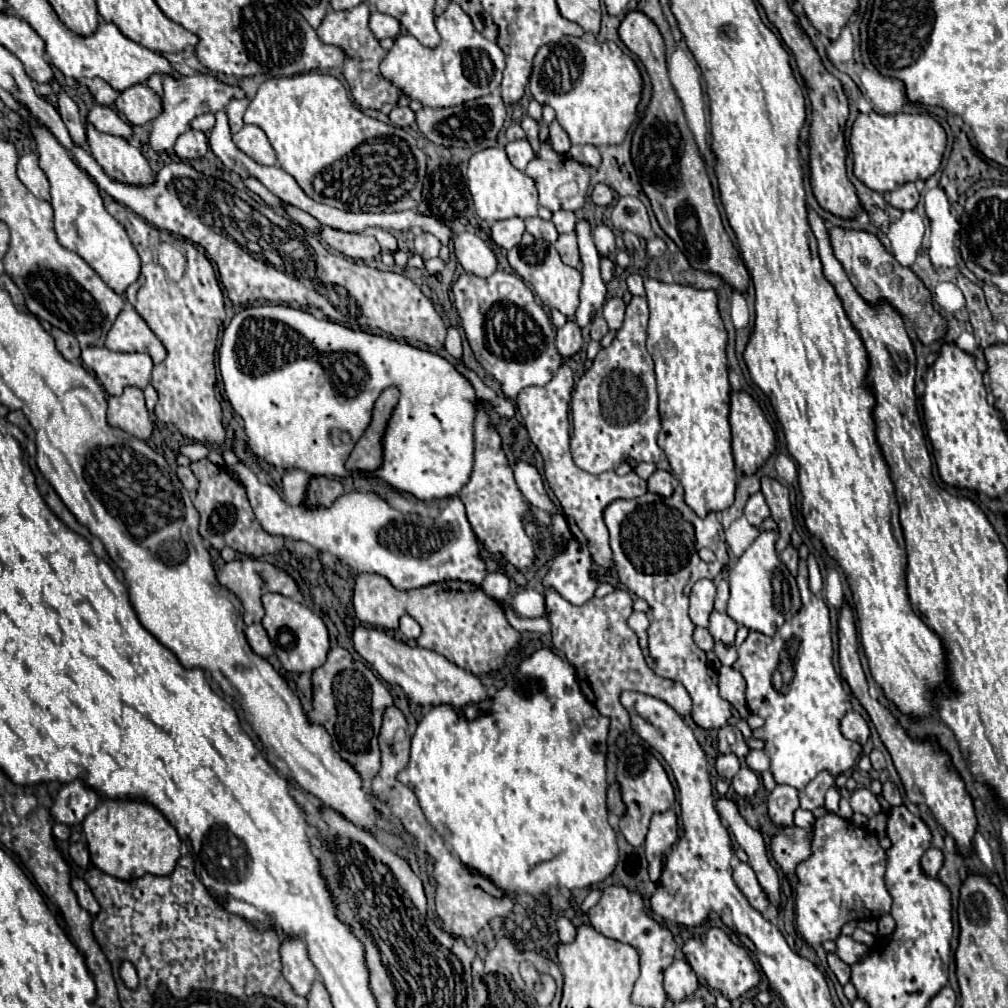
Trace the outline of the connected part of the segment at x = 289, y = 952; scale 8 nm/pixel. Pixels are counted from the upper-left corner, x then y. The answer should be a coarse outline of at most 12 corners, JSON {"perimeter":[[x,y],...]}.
{"perimeter":[[285,936],[279,952],[283,976],[307,996],[317,970],[305,940]]}

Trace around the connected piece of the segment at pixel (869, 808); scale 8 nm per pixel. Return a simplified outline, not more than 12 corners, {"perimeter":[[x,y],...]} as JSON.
{"perimeter":[[859,788],[849,802],[855,812],[873,818],[883,812],[869,788]]}

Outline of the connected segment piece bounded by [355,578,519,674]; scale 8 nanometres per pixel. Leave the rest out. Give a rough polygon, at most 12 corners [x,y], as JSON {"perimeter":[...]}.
{"perimeter":[[447,580],[355,604],[365,624],[423,628],[421,648],[473,674],[499,670],[519,644],[503,606]]}

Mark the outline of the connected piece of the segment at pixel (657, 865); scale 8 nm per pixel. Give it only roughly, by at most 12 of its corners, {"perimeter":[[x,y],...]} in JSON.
{"perimeter":[[673,810],[651,818],[645,852],[649,878],[657,882],[663,852],[677,842]]}

